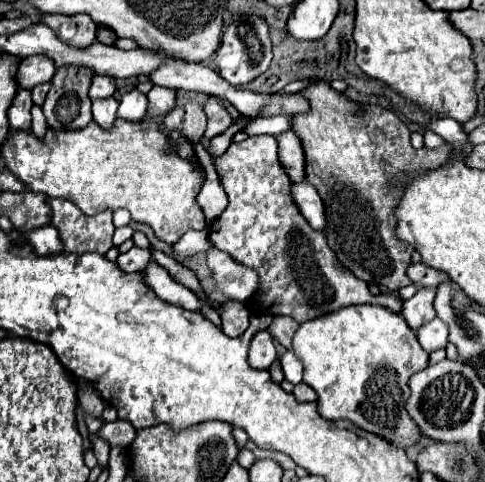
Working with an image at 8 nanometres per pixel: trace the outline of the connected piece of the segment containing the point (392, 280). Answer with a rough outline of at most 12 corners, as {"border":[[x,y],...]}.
{"border":[[325,81],[293,117],[327,239],[359,279],[397,291],[413,247],[389,187],[453,147],[413,149],[389,109]]}

